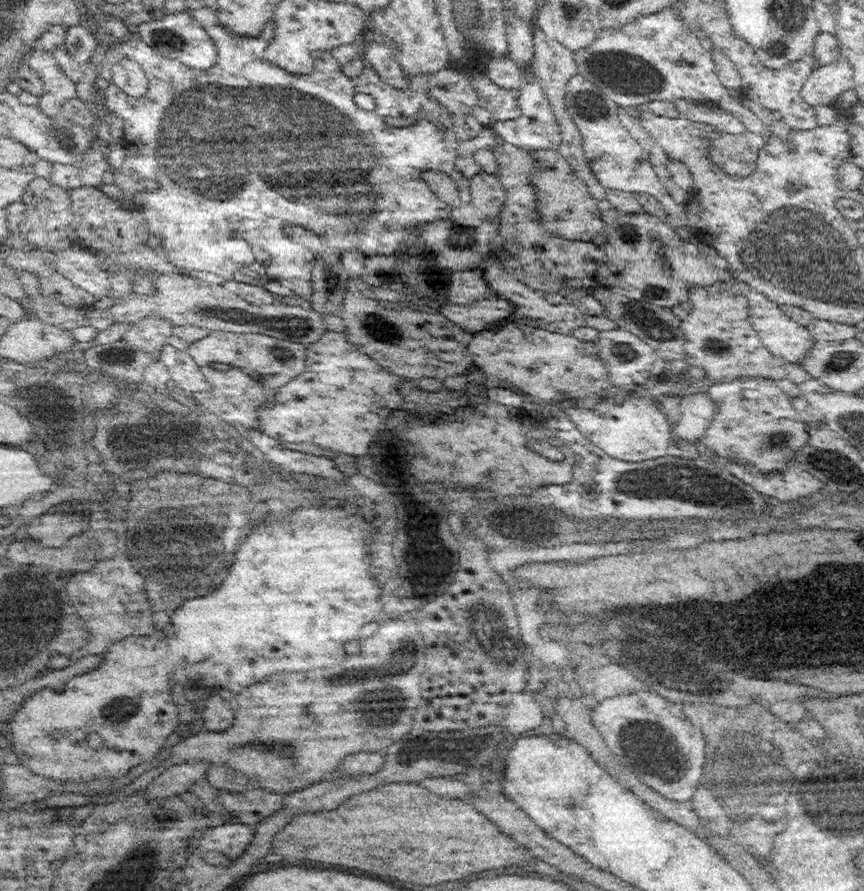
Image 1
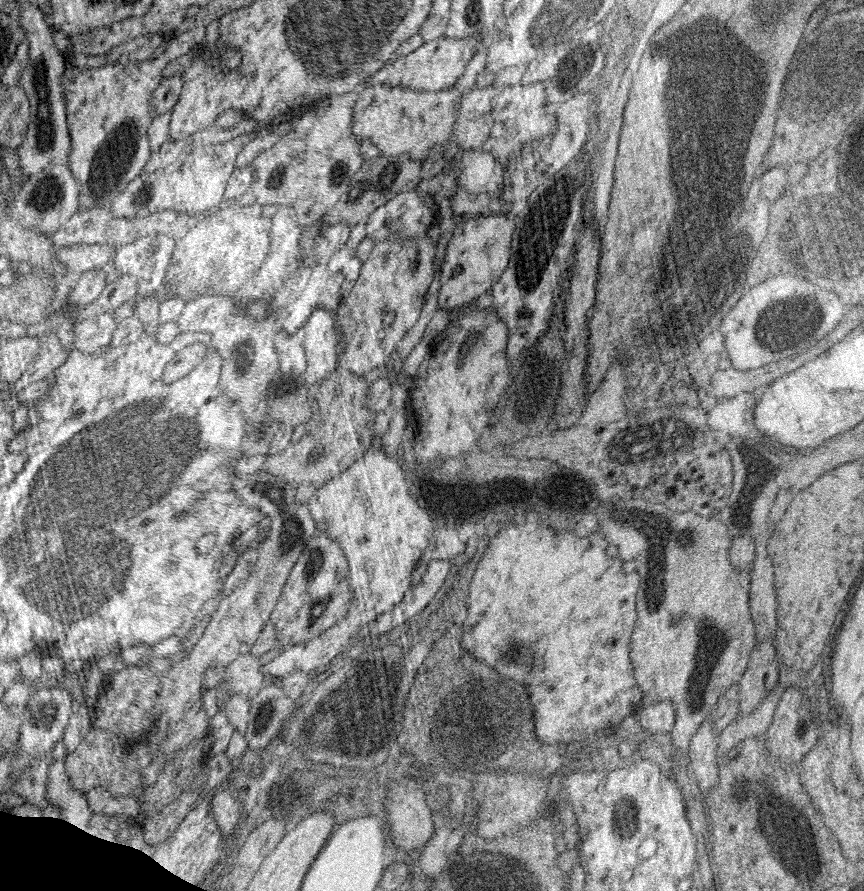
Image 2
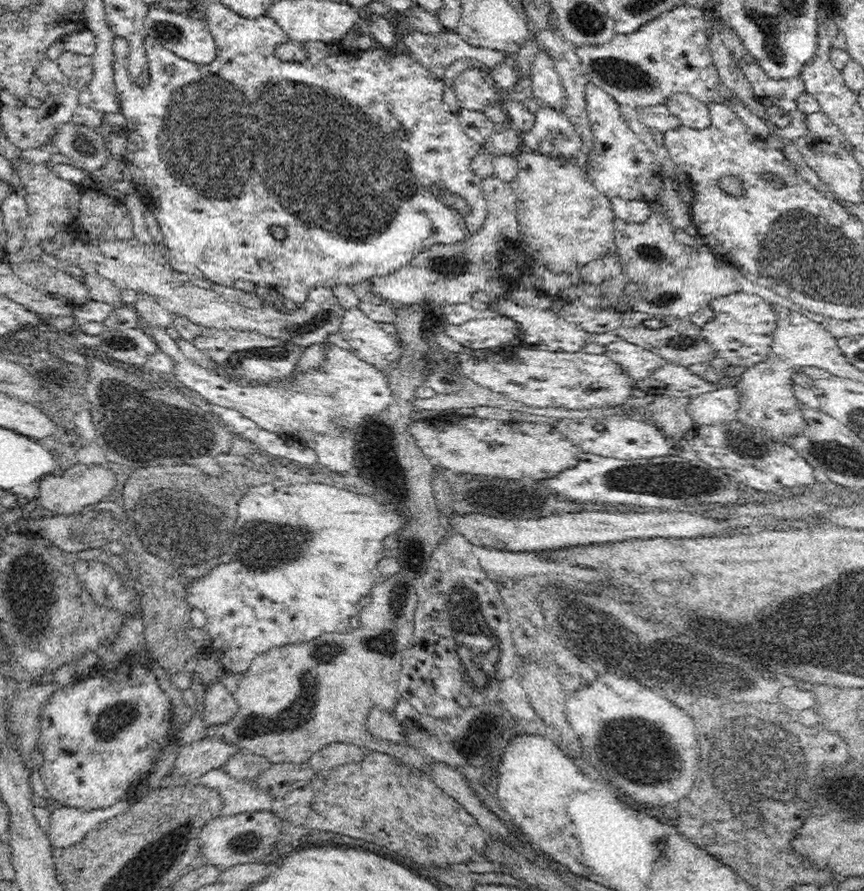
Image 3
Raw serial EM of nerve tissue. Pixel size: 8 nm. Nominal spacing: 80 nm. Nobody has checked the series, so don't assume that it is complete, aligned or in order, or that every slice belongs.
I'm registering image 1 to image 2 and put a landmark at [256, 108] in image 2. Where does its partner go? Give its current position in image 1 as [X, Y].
[696, 200]

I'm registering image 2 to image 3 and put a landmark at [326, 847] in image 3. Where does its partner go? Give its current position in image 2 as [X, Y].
[847, 631]

